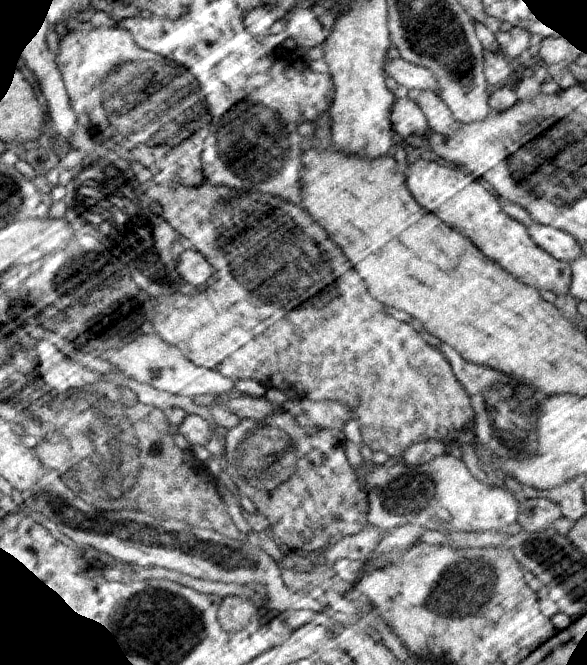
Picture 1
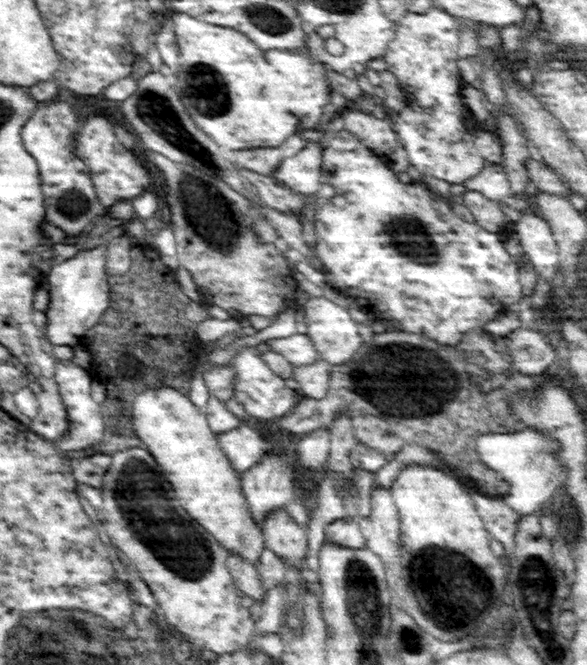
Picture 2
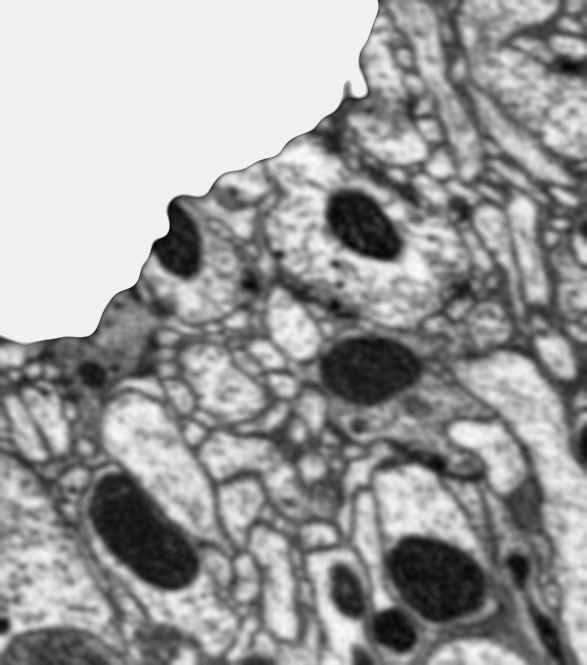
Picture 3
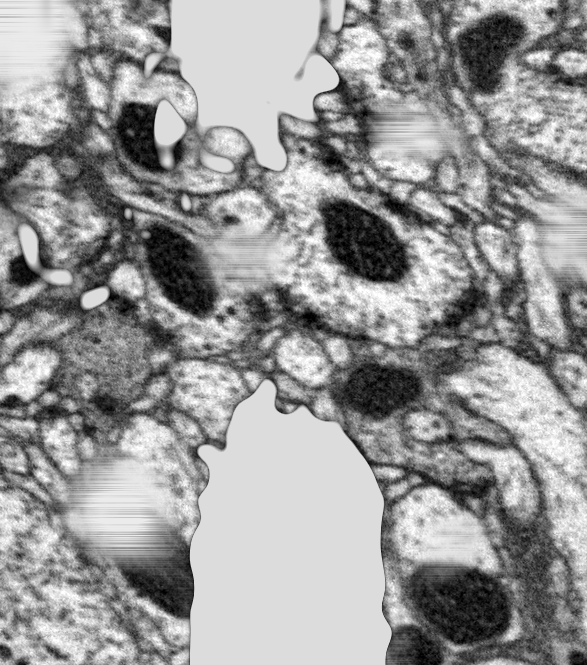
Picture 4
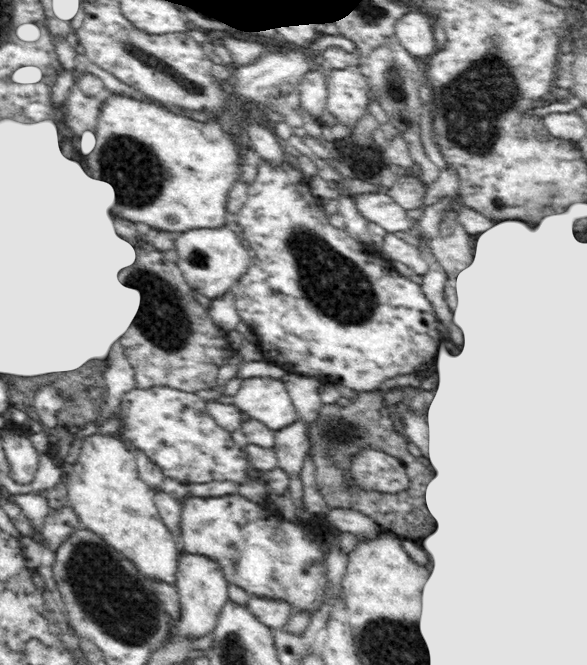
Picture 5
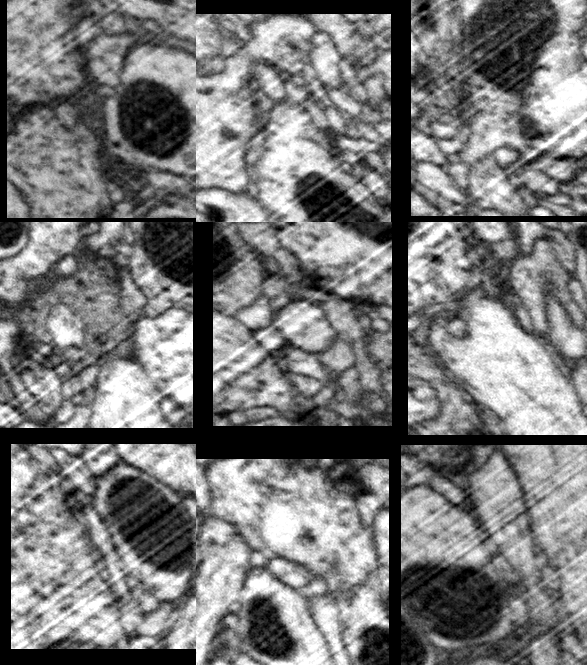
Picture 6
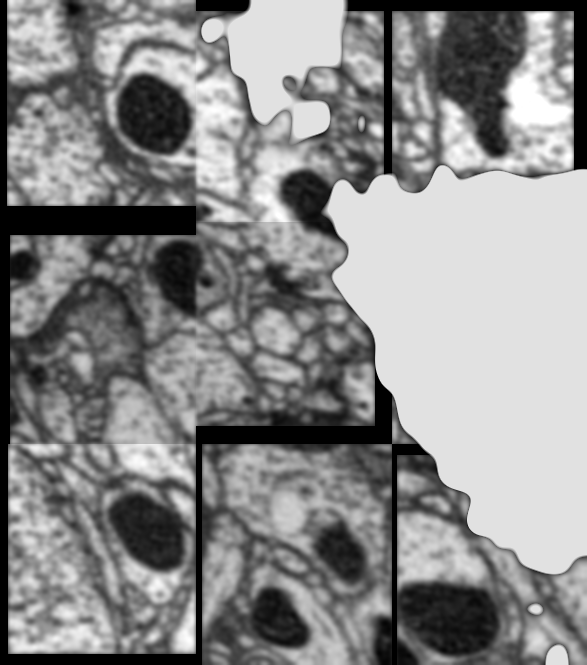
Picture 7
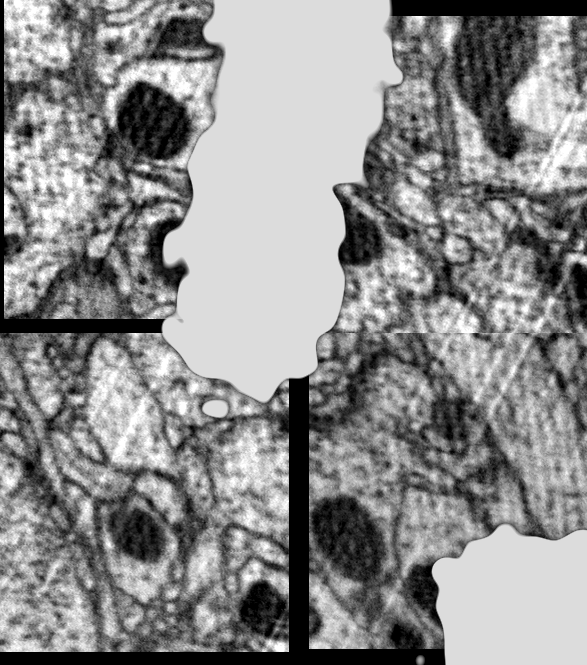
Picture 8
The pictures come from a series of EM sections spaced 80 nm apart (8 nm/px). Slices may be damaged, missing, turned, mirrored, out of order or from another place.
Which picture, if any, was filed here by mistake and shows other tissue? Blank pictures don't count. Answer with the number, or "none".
1

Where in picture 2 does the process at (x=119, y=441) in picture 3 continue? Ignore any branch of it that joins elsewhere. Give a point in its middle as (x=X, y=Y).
(x=166, y=421)

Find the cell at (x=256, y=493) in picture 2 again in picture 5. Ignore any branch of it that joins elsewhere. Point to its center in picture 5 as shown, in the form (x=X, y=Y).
(x=203, y=591)

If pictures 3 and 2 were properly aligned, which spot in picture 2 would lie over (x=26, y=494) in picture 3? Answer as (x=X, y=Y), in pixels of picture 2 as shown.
(x=49, y=475)

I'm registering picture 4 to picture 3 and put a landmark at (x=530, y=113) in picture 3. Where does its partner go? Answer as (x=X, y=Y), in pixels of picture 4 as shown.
(x=531, y=125)

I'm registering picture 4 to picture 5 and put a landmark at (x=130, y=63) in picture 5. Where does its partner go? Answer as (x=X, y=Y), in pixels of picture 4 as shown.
(x=140, y=37)

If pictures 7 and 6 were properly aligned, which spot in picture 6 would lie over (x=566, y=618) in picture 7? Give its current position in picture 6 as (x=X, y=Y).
(x=570, y=607)

